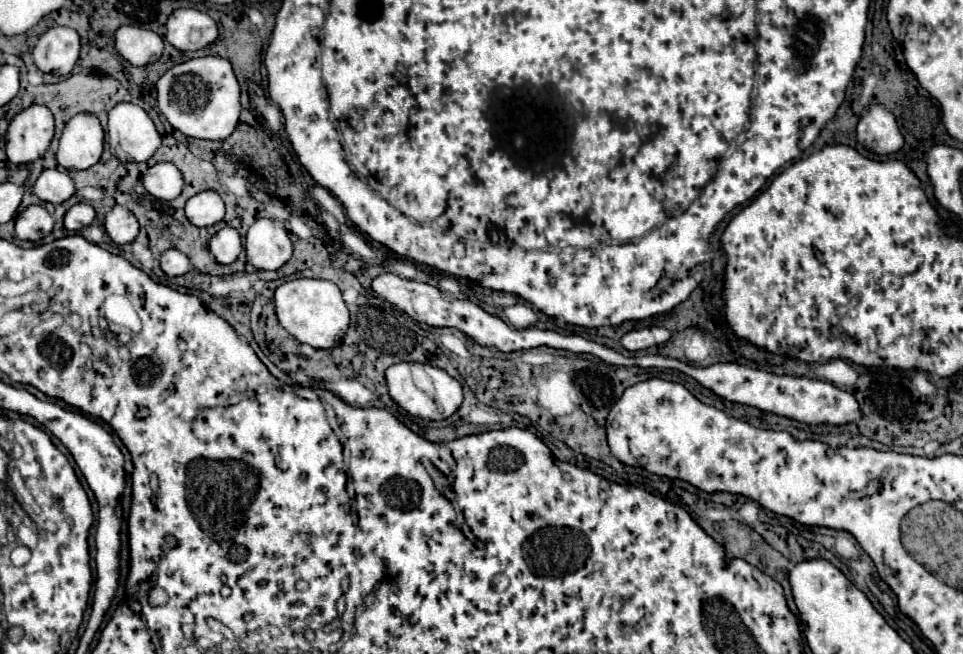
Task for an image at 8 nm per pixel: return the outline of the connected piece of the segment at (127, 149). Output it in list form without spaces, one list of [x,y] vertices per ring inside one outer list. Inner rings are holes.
[[[120,102],[108,114],[108,144],[122,162],[146,162],[160,148],[162,136],[140,106]]]

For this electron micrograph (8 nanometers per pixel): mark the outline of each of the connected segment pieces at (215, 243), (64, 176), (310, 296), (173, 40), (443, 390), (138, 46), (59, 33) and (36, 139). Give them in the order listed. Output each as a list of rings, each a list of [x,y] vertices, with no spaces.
[[[230,226],[222,228],[220,232],[216,232],[208,246],[210,246],[212,256],[220,264],[232,264],[238,258],[238,254],[242,252],[240,234],[238,234],[236,228],[230,228]]]
[[[58,168],[44,170],[40,174],[40,178],[36,180],[36,184],[32,186],[32,190],[44,202],[62,204],[64,200],[68,200],[74,194],[74,182],[72,182],[70,174],[64,170],[58,170]]]
[[[296,278],[280,284],[274,292],[274,306],[280,324],[304,344],[312,348],[332,348],[344,338],[344,330],[348,328],[348,308],[342,300],[338,286],[330,280],[318,278]]]
[[[194,8],[174,10],[166,22],[166,40],[182,52],[202,50],[212,44],[216,36],[216,22]]]
[[[398,362],[386,370],[388,392],[392,400],[402,406],[408,414],[426,418],[426,420],[446,420],[450,418],[462,404],[462,386],[452,376],[448,376],[442,368],[420,364],[420,362]]]
[[[120,26],[116,30],[116,50],[134,66],[146,66],[160,60],[162,48],[162,38],[152,30],[138,26]]]
[[[54,26],[46,30],[34,48],[34,64],[48,74],[66,76],[80,54],[80,36],[72,28]]]
[[[46,106],[22,110],[8,126],[6,154],[12,164],[30,164],[46,152],[54,136],[54,118]]]

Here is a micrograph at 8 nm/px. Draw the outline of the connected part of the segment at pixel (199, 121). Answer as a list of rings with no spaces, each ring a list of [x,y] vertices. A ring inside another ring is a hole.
[[[204,56],[178,64],[156,82],[156,90],[160,94],[160,112],[172,124],[172,128],[180,130],[184,136],[202,140],[226,140],[238,126],[242,112],[240,86],[230,62],[224,58]]]

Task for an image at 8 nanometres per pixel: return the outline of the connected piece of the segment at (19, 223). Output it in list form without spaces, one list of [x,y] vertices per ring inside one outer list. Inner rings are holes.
[[[28,206],[16,216],[16,236],[20,240],[38,242],[52,232],[54,220],[44,206]]]

